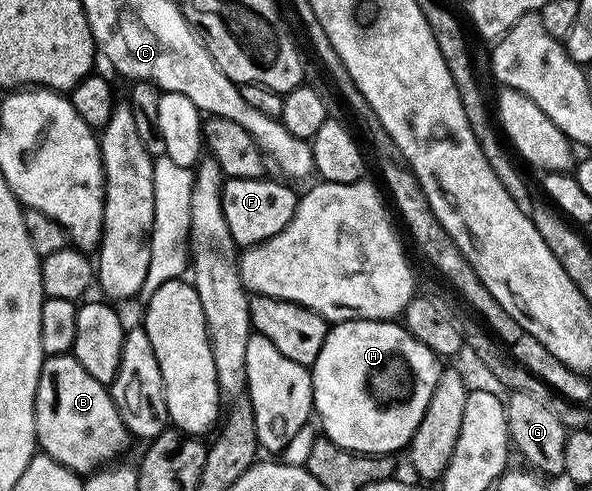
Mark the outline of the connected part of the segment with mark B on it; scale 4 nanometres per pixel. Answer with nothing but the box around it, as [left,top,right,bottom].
[36,353,130,475]

